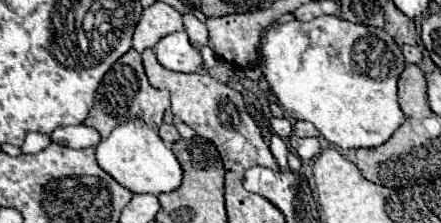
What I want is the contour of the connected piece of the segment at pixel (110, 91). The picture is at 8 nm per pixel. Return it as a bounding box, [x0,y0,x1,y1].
[85,48,169,138]

